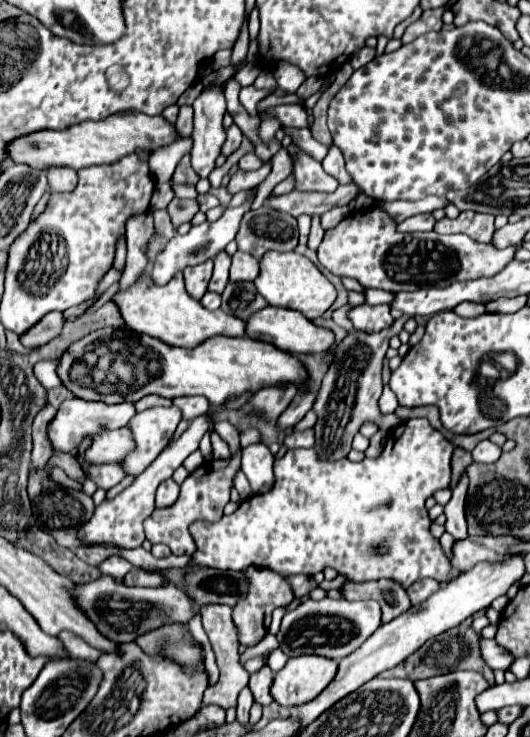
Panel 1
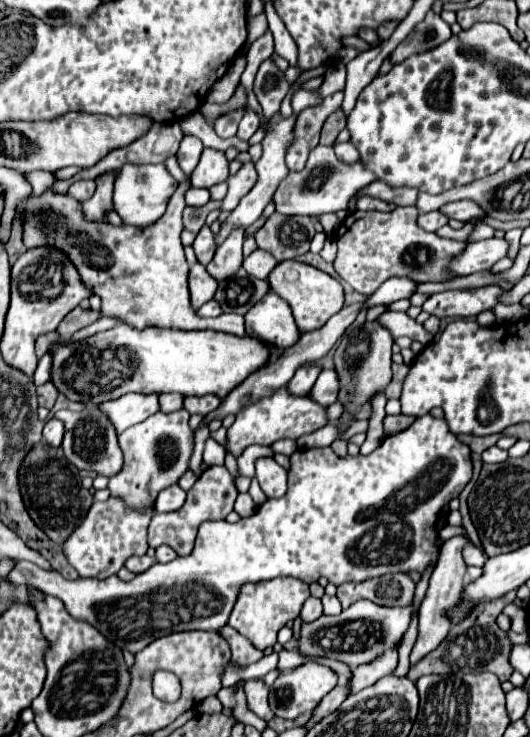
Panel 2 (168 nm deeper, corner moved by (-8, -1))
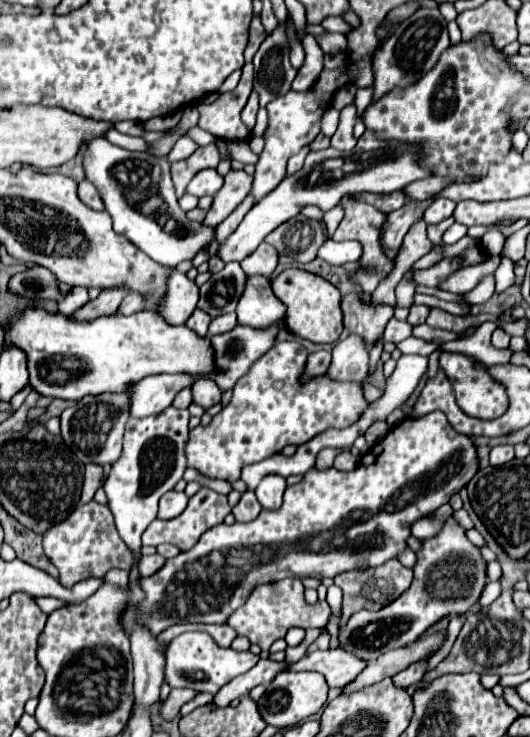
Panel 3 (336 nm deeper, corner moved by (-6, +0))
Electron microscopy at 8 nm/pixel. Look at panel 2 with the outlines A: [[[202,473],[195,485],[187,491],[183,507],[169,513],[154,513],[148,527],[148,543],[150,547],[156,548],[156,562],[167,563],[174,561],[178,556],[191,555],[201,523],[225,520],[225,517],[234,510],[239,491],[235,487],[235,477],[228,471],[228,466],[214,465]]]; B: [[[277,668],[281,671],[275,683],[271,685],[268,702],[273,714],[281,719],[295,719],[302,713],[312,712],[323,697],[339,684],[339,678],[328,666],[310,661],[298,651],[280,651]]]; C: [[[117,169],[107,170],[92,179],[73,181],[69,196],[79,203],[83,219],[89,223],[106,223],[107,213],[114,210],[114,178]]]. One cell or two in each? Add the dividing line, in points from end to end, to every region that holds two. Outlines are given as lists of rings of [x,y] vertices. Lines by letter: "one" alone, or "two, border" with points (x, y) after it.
A: two, border (155, 547), (163, 543), (168, 544), (178, 555)
B: two, border (309, 659), (292, 669), (281, 672)
C: two, border (94, 179), (95, 188), (92, 194), (78, 202)

